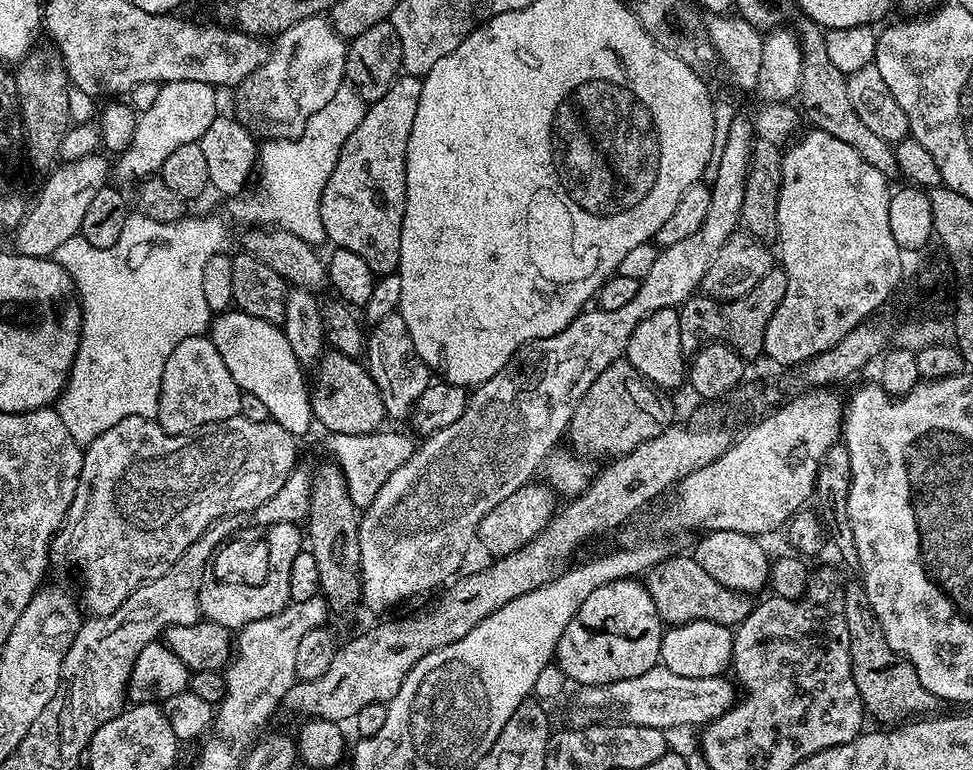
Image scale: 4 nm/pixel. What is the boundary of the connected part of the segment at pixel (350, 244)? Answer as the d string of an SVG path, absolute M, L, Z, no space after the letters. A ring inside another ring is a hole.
M404 74L393 82L382 98L367 105L362 122L358 122L358 130L346 138L346 146L342 146L334 174L330 174L322 194L320 213L325 237L333 240L331 243L335 247L354 250L354 254L366 261L366 266L370 266L377 277L388 276L400 267L402 222L406 210L406 142L414 126L414 114L418 114L421 94L421 77Z

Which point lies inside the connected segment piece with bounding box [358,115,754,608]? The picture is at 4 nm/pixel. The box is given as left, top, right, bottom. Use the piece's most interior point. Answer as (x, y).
(415, 535)

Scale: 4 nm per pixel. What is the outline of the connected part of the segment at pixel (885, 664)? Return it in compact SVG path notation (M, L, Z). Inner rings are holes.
M845 583L844 601L846 602L846 626L850 630L850 662L854 674L854 686L862 698L867 715L881 720L881 725L896 726L909 718L920 718L931 713L938 704L936 696L922 686L918 679L918 670L905 656L900 656L886 642L886 634L876 621L870 598L866 598L863 583ZM929 711L929 712L928 712Z

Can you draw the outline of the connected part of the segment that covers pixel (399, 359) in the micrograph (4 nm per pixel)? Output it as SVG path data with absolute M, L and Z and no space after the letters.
M399 314L375 321L371 328L366 336L366 367L382 394L384 415L389 421L407 421L418 398L422 398L422 390L428 388L430 369L426 362L422 362L418 350L414 350L410 330Z

